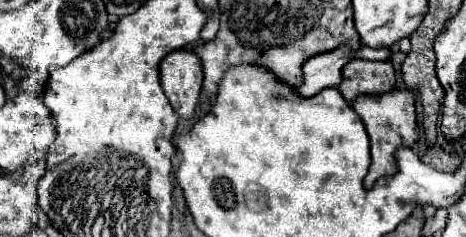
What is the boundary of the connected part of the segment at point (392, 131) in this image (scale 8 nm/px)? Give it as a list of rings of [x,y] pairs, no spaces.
[[[390,90],[384,94],[360,94],[352,108],[362,118],[368,138],[370,138],[370,150],[372,150],[372,164],[364,178],[364,186],[370,188],[380,176],[396,172],[394,162],[394,150],[398,146],[412,146],[418,140],[418,126],[416,126],[416,112],[414,112],[414,94],[410,90]]]

